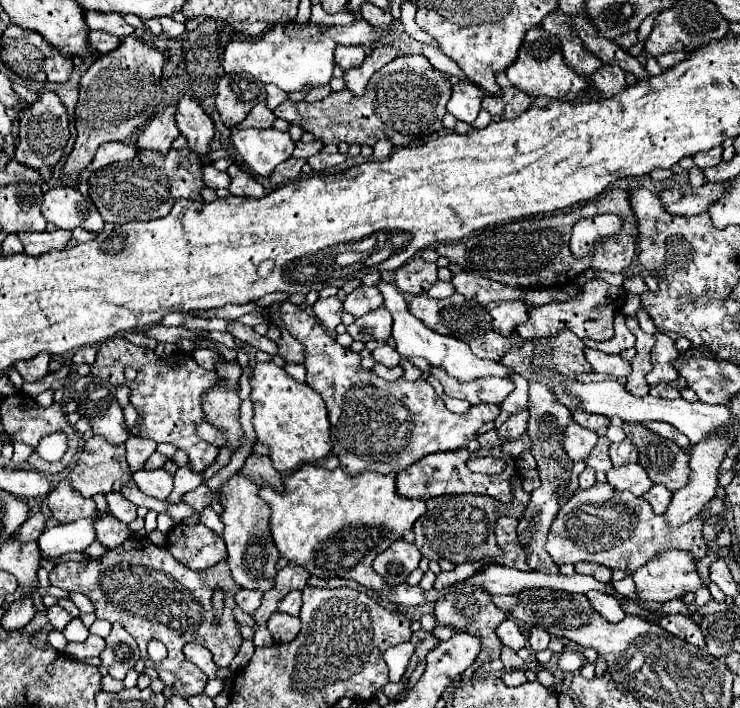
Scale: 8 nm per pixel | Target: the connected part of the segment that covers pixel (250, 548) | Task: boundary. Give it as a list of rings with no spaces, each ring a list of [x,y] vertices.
[[[241,472],[233,474],[219,490],[223,496],[221,506],[221,522],[225,524],[223,530],[223,540],[229,550],[229,566],[233,572],[233,580],[247,590],[261,590],[267,592],[275,584],[275,564],[279,560],[279,550],[275,548],[275,542],[271,540],[271,528],[269,528],[269,518],[271,518],[271,508],[267,508],[265,500],[259,496],[259,486],[243,476]]]

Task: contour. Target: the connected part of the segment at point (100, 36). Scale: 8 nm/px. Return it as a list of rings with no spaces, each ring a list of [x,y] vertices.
[[[97,30],[97,32],[89,32],[89,44],[91,44],[99,54],[107,54],[107,52],[115,50],[115,48],[121,44],[121,40],[119,40],[117,36],[113,36],[113,34],[107,34],[107,32]]]

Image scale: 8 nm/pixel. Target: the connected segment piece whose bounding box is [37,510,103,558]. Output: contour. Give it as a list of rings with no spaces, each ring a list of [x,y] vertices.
[[[97,510],[89,518],[81,518],[69,524],[49,526],[37,540],[39,550],[47,556],[61,556],[67,552],[83,552],[95,540],[95,520],[103,514]]]

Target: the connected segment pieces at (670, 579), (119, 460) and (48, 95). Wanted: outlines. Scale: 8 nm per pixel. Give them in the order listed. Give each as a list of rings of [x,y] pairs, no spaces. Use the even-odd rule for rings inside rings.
[[[667,550],[667,552],[661,552],[659,556],[653,556],[647,564],[637,568],[631,576],[637,586],[635,594],[639,602],[667,602],[705,586],[695,570],[693,556],[689,552],[679,552],[679,550]]]
[[[93,436],[85,442],[83,452],[79,454],[75,466],[67,474],[71,486],[79,490],[85,498],[91,498],[95,494],[107,494],[107,492],[119,492],[121,486],[131,480],[129,464],[125,460],[125,446],[113,446],[103,436]]]
[[[47,90],[39,92],[39,100],[31,104],[31,108],[19,116],[19,124],[21,126],[19,126],[19,142],[17,142],[15,160],[33,170],[53,168],[55,164],[59,164],[69,140],[69,118],[59,96]]]

